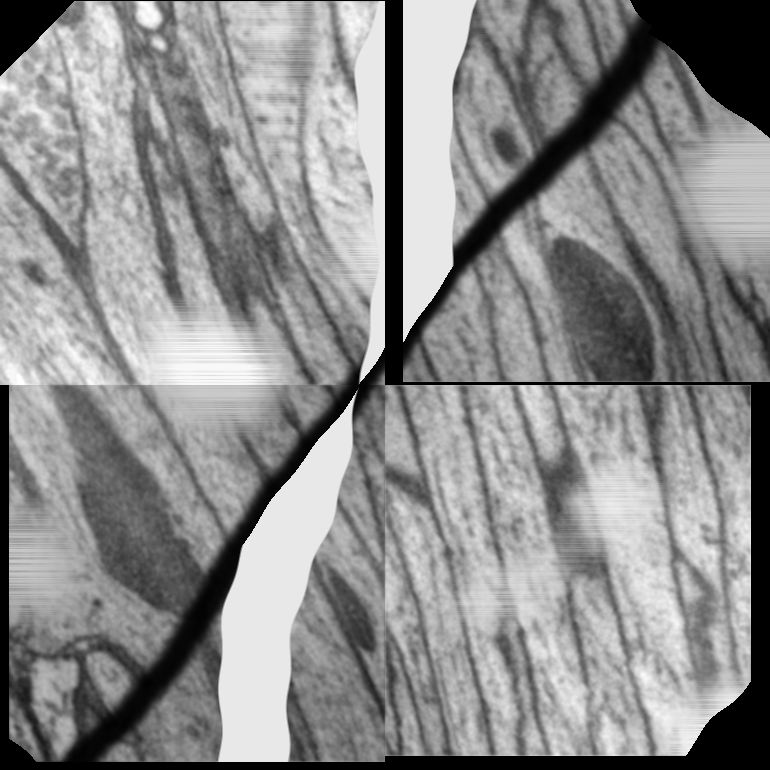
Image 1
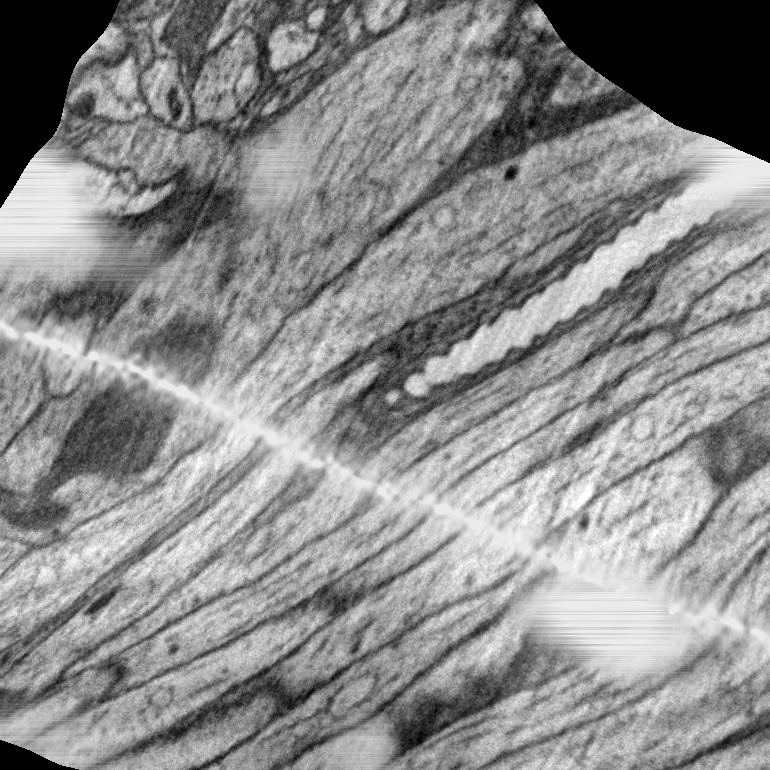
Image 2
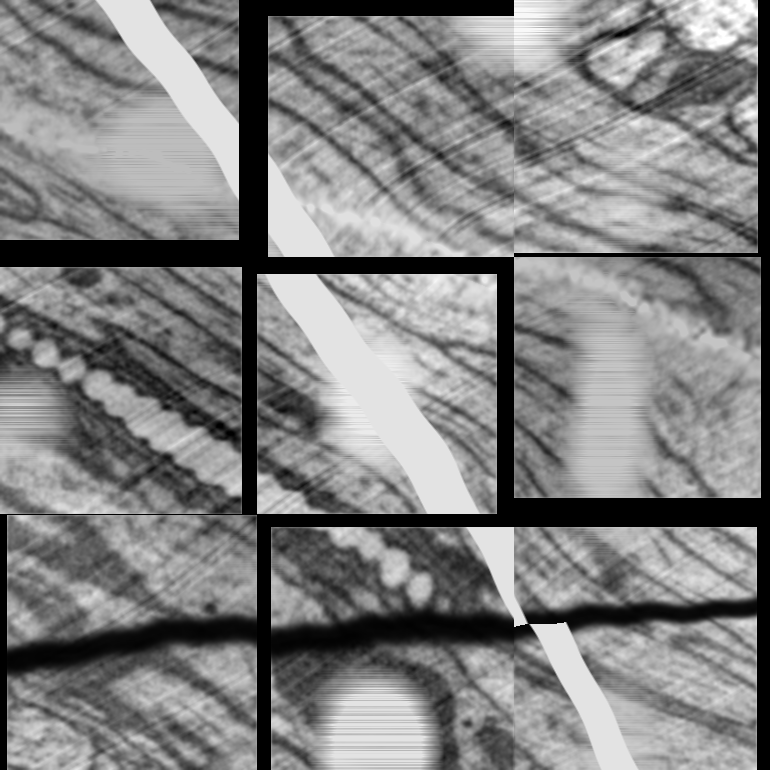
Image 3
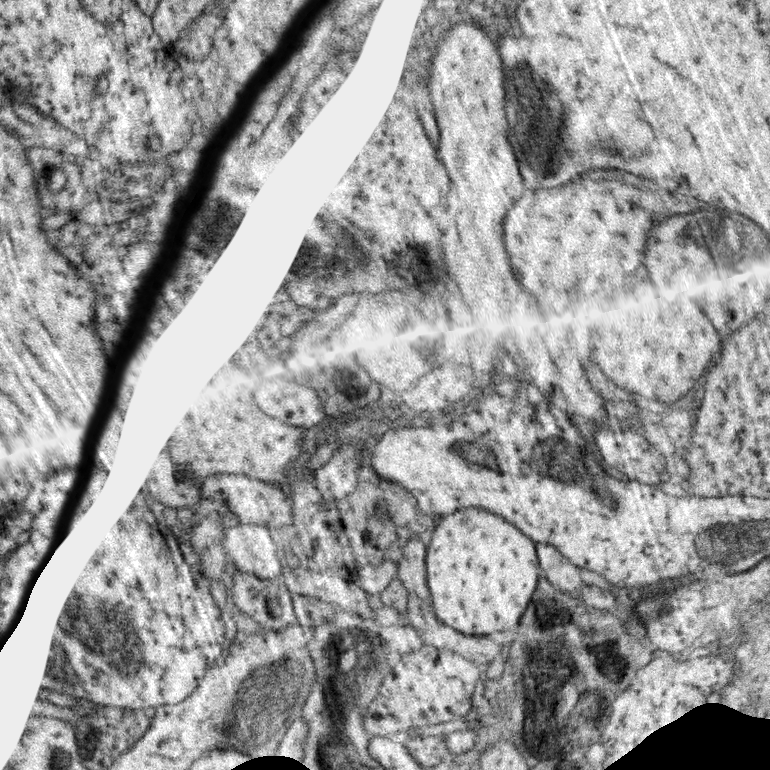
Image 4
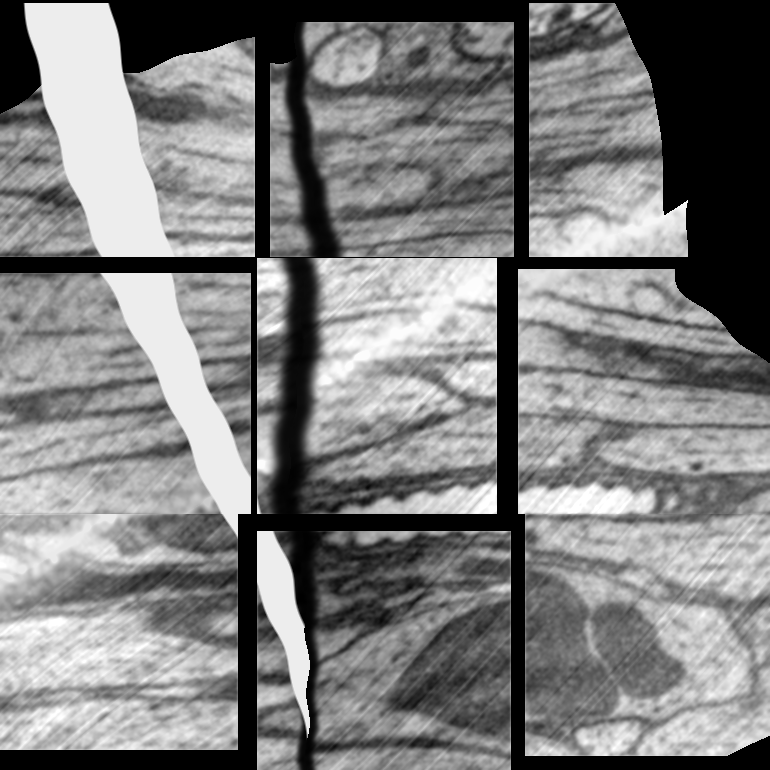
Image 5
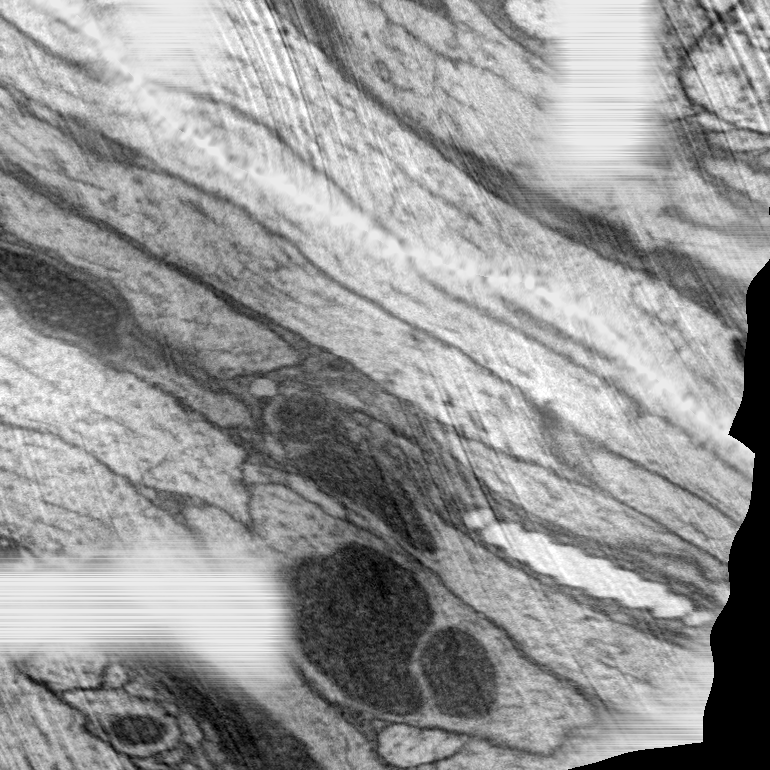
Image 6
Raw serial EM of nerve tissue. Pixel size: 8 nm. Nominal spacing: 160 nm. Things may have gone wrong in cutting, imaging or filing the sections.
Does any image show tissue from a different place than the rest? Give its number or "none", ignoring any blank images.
4

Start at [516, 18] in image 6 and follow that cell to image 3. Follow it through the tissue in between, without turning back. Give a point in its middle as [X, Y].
[616, 62]

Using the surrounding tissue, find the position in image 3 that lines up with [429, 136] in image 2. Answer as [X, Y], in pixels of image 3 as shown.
[24, 590]

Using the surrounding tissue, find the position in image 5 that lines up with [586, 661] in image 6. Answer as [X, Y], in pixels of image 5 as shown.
[708, 568]

